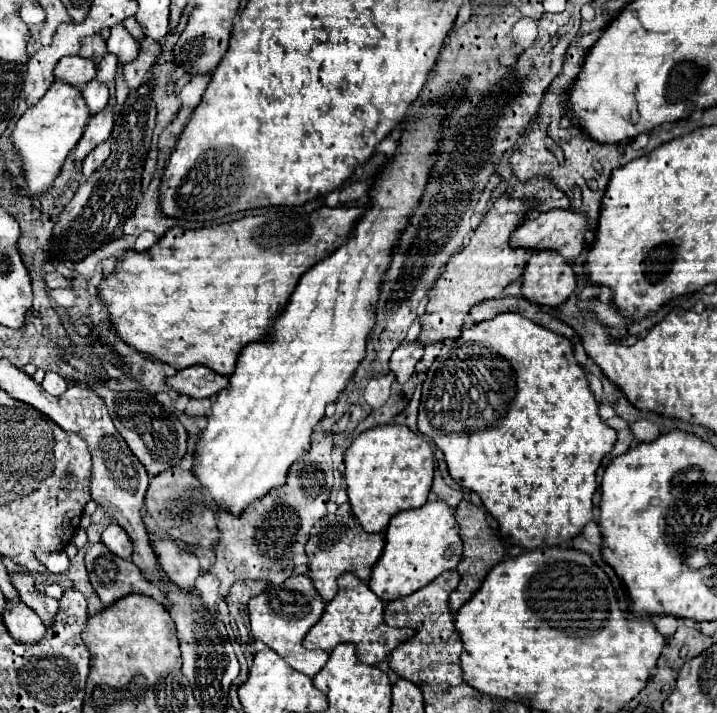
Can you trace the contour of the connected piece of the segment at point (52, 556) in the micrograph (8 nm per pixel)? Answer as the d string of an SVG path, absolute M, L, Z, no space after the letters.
M60 550L60 552L40 552L38 558L46 564L50 574L64 574L70 566L70 560L68 560L64 550Z

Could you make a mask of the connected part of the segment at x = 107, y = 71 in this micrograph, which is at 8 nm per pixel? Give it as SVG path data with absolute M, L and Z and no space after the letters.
M106 54L102 64L98 66L98 74L96 74L96 80L106 84L110 90L116 82L116 68L118 68L118 60L112 56L112 54Z

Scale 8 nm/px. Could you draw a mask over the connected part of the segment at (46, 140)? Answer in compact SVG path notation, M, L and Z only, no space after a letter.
M66 84L66 88L50 88L36 106L30 106L16 122L12 130L12 144L22 160L22 176L24 176L24 190L30 198L42 198L58 178L66 156L82 138L90 114L84 104L80 90Z

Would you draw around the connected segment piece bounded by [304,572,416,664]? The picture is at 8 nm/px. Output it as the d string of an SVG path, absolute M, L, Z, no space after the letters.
M346 572L338 578L338 594L332 602L326 604L326 610L322 618L316 622L316 626L306 634L304 646L308 650L320 648L326 652L332 652L342 642L352 642L358 648L358 656L364 664L378 664L390 656L390 652L402 644L404 640L410 640L416 632L414 630L398 630L384 622L384 602L368 588L366 582L356 578L356 574Z

